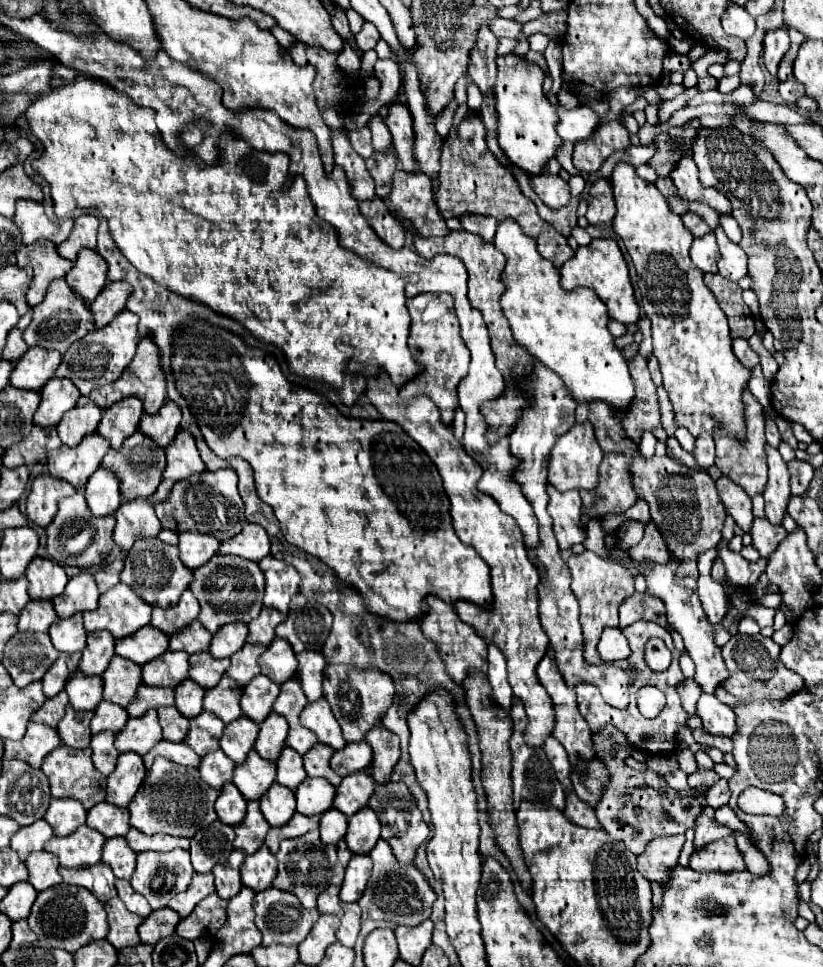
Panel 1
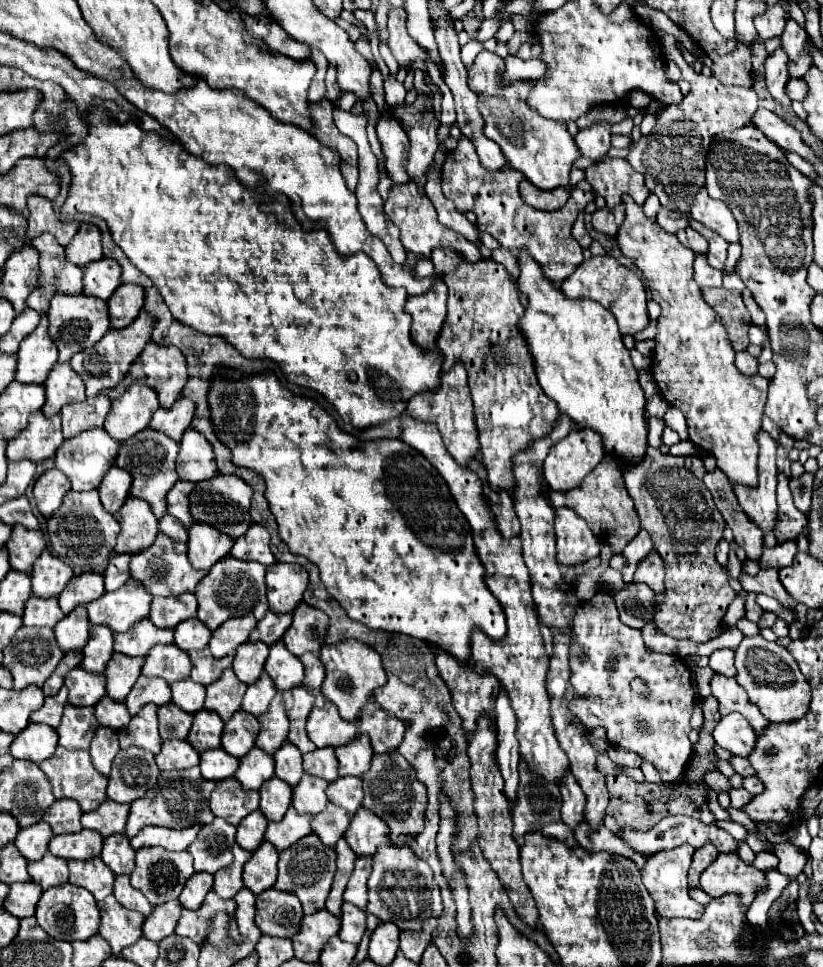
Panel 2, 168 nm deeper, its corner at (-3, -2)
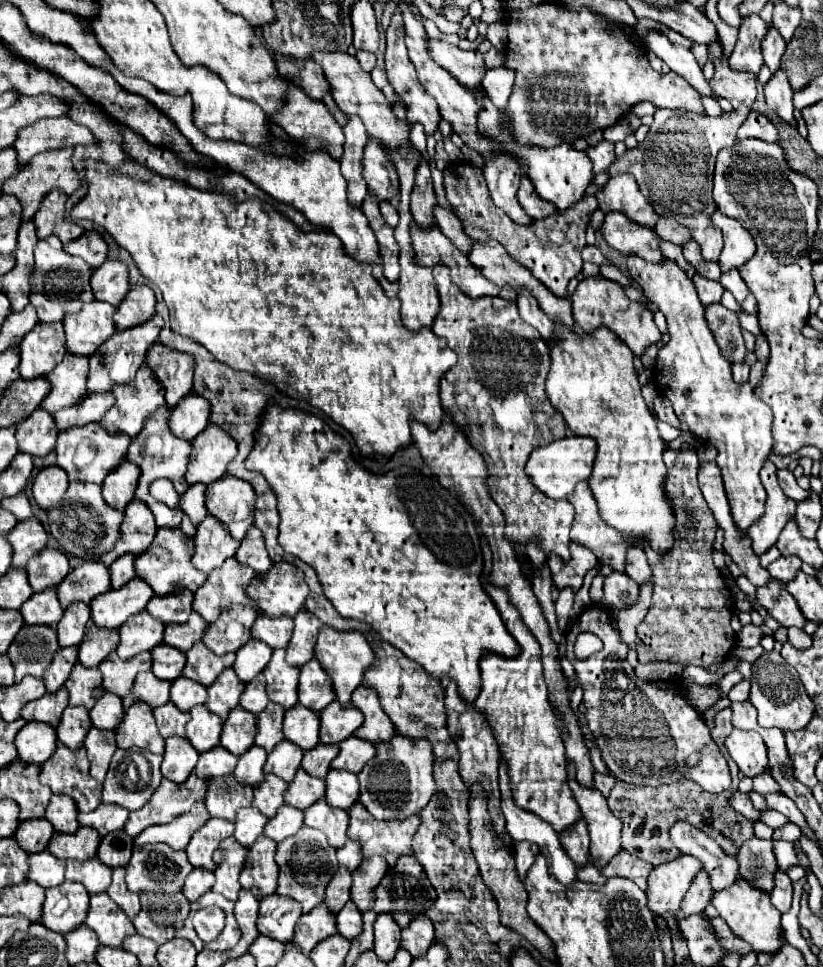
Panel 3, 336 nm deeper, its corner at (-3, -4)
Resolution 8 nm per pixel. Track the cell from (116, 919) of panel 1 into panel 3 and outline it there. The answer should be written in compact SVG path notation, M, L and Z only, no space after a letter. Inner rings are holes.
M108 894L90 896L90 912L86 924L98 934L102 946L120 947L126 936L136 934L132 918L108 898Z

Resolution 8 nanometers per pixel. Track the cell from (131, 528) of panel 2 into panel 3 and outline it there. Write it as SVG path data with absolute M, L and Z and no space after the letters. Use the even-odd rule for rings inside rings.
M134 498L126 506L124 522L122 522L120 530L122 530L120 542L116 542L114 550L104 554L104 558L102 558L102 562L106 566L110 566L122 554L138 556L144 550L148 550L148 546L152 544L152 540L156 536L156 522L154 522L152 512L148 510L148 506L144 506L144 502Z

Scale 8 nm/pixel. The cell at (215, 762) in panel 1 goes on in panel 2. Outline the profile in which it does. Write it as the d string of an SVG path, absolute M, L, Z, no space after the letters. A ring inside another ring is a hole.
M222 748L200 754L200 770L206 780L214 780L214 782L224 780L228 776L234 776L236 768L238 768L238 758L230 756Z

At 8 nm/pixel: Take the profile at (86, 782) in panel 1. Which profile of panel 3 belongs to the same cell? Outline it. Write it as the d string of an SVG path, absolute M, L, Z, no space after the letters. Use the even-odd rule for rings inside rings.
M58 742L52 758L42 764L40 782L50 786L52 794L70 796L76 802L78 812L92 812L102 802L102 784L90 776L84 748L72 752Z

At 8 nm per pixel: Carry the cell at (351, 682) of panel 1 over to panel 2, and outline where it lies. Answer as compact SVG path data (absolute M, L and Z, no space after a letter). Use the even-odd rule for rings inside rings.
M342 640L336 644L324 644L320 650L320 660L326 668L322 694L338 706L344 720L356 722L360 708L374 698L374 688L386 684L386 672L382 668L380 654L372 646L360 644L358 640Z

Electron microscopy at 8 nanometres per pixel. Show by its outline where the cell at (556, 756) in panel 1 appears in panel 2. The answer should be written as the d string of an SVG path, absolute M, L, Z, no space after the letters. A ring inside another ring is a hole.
M570 772L566 774L564 782L560 784L560 790L562 790L562 798L564 798L564 804L562 804L564 824L568 824L570 830L574 830L576 824L580 824L580 820L584 820L586 796Z

